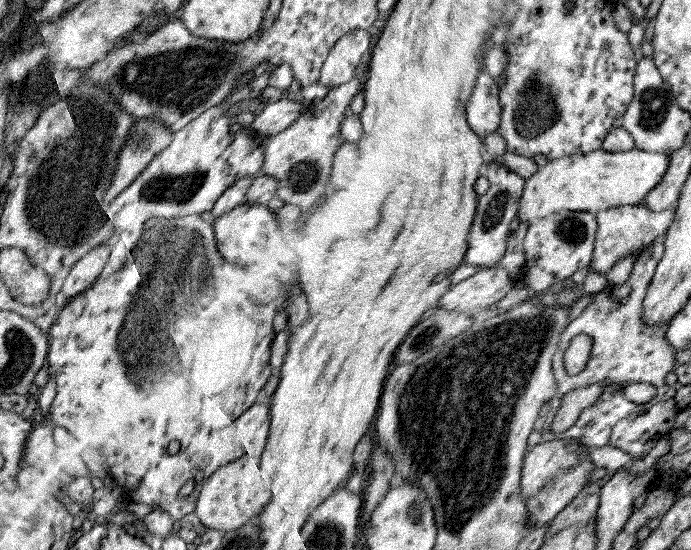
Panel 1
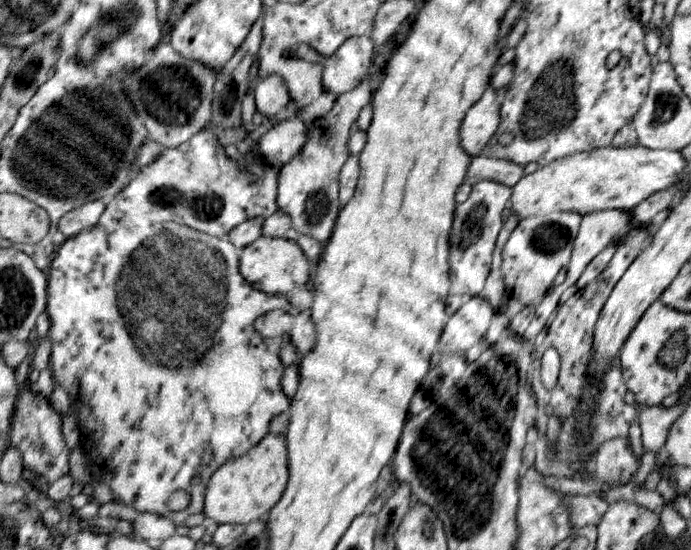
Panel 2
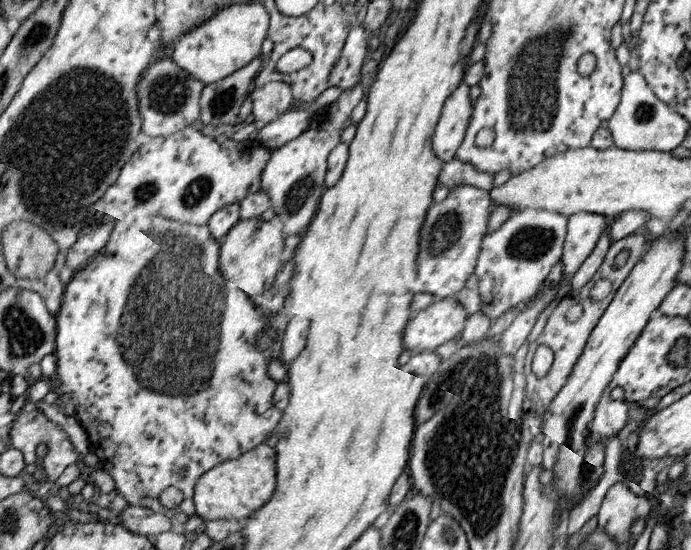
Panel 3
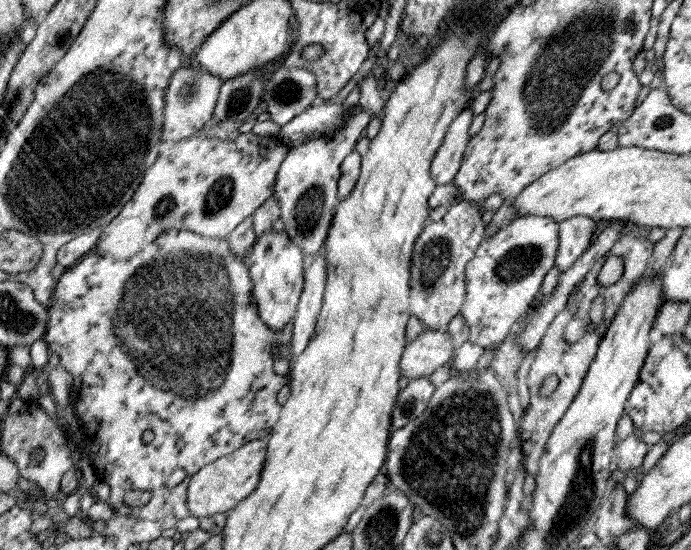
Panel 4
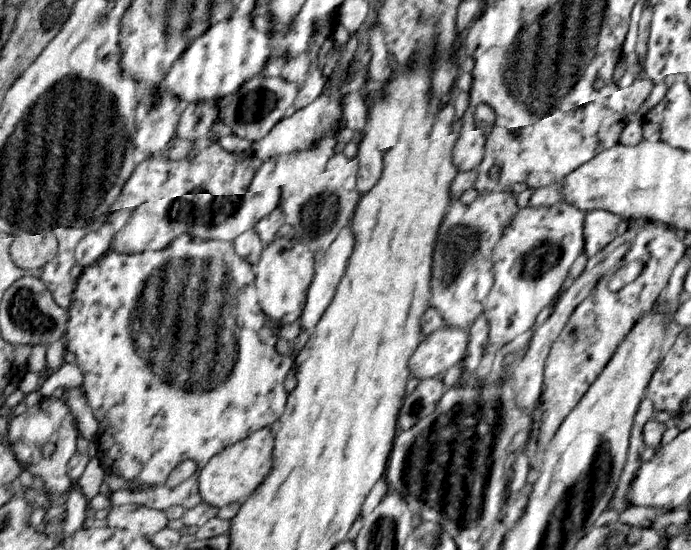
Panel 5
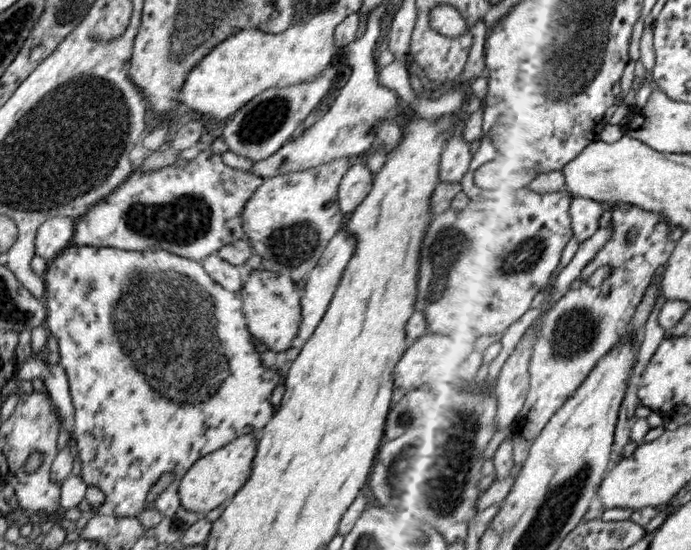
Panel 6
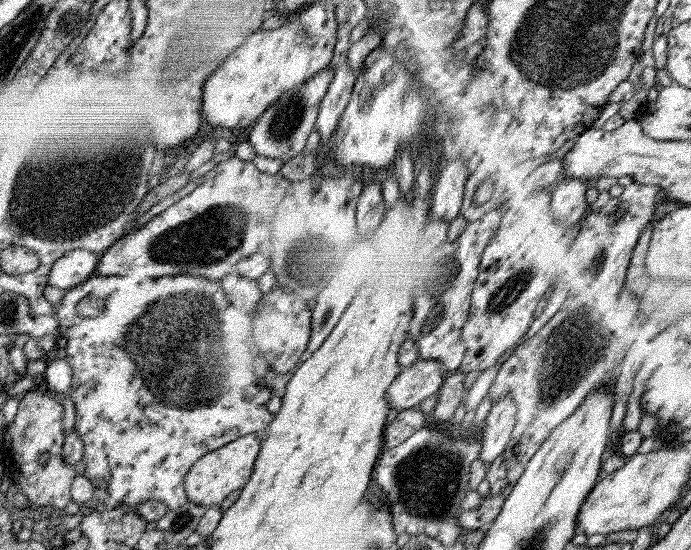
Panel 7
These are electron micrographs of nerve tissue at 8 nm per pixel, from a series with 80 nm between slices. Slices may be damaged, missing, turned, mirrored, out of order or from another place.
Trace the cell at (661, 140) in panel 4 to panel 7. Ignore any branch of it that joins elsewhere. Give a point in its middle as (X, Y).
(681, 115)

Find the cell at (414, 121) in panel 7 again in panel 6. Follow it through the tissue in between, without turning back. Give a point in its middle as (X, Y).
(345, 130)

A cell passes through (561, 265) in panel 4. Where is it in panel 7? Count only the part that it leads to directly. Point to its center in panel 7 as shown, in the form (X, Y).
(568, 196)

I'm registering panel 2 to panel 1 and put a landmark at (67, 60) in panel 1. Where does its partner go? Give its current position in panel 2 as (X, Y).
(77, 70)

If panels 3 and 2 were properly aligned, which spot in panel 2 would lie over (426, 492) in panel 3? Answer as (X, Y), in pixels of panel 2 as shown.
(402, 492)

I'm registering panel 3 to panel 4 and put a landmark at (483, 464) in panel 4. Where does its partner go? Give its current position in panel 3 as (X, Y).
(497, 459)

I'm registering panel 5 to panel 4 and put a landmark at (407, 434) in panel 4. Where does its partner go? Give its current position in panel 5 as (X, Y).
(416, 430)

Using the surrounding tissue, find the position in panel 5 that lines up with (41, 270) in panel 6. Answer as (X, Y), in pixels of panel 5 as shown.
(74, 284)

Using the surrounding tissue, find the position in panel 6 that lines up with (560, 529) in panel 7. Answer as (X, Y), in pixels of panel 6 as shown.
(567, 510)

